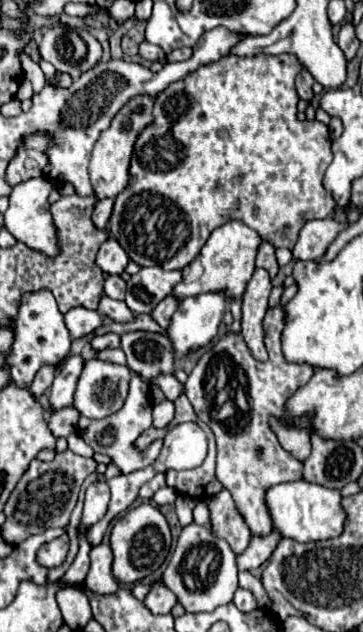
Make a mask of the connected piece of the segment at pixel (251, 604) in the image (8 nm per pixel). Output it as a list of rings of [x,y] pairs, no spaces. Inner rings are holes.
[[[239,588],[239,590],[235,592],[233,604],[235,604],[241,612],[251,612],[251,610],[255,610],[255,608],[257,608],[255,596],[253,596],[249,590],[243,590],[243,588]]]

